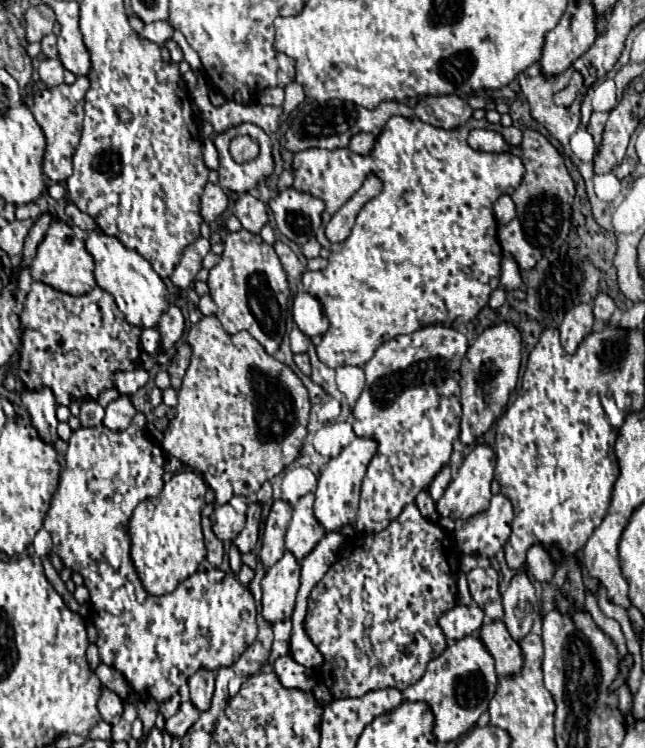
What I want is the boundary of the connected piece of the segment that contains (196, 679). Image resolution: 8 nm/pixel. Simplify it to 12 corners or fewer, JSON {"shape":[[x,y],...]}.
{"shape":[[198,670],[188,680],[190,700],[208,710],[214,692],[212,670]]}

